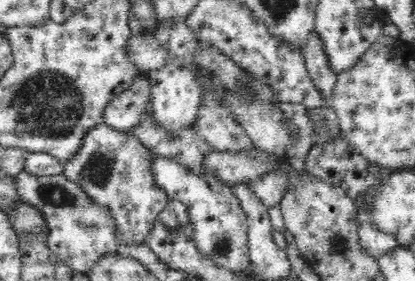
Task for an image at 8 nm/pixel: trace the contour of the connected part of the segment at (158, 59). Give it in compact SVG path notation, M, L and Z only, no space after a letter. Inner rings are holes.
M145 30L140 36L132 34L127 40L129 59L144 77L166 64L166 49L158 44L153 30Z

